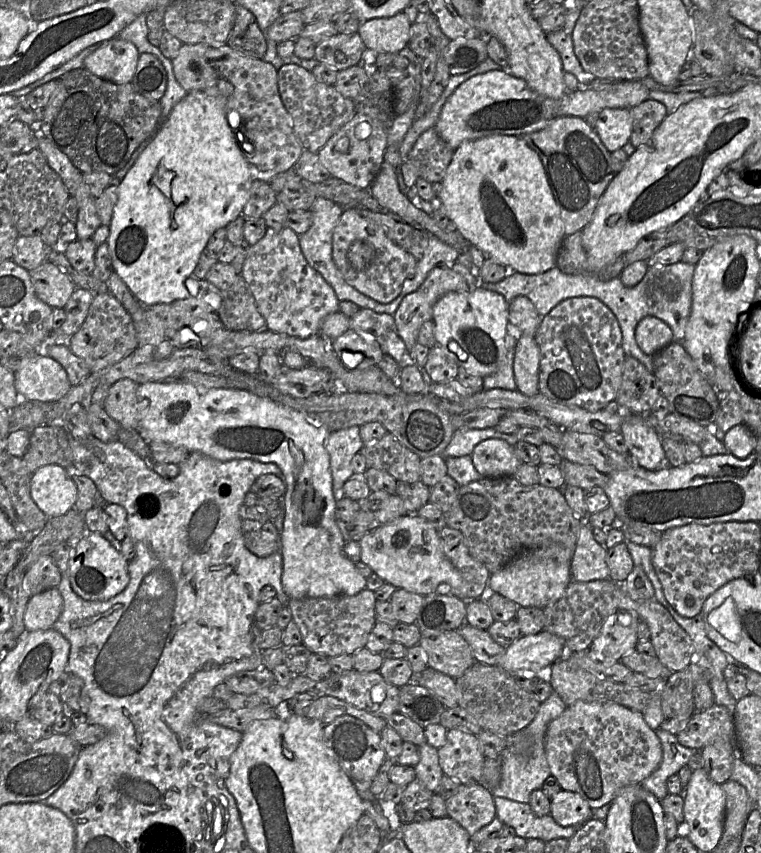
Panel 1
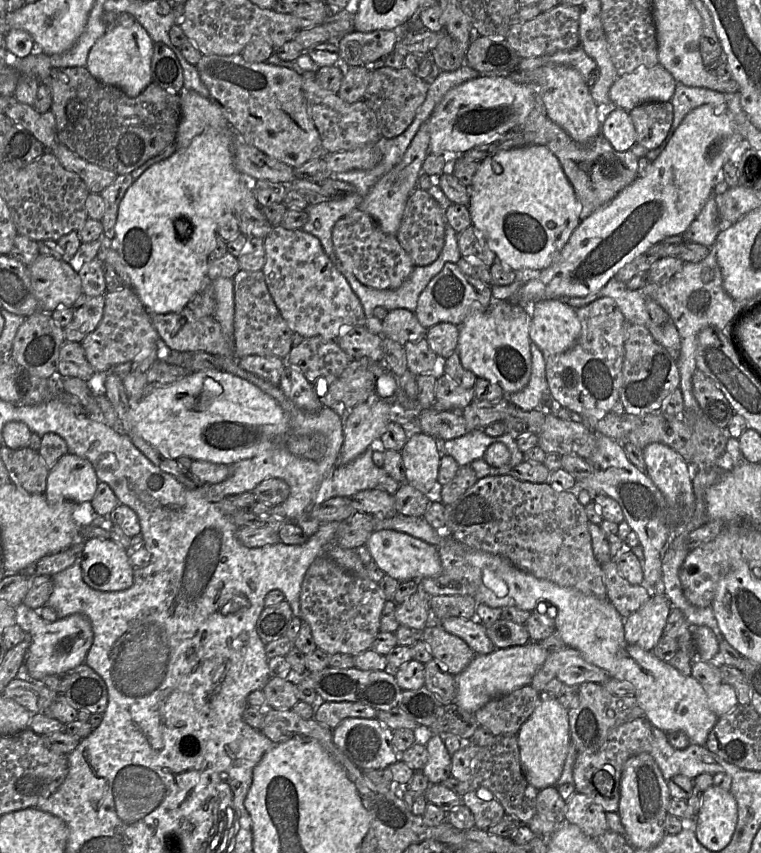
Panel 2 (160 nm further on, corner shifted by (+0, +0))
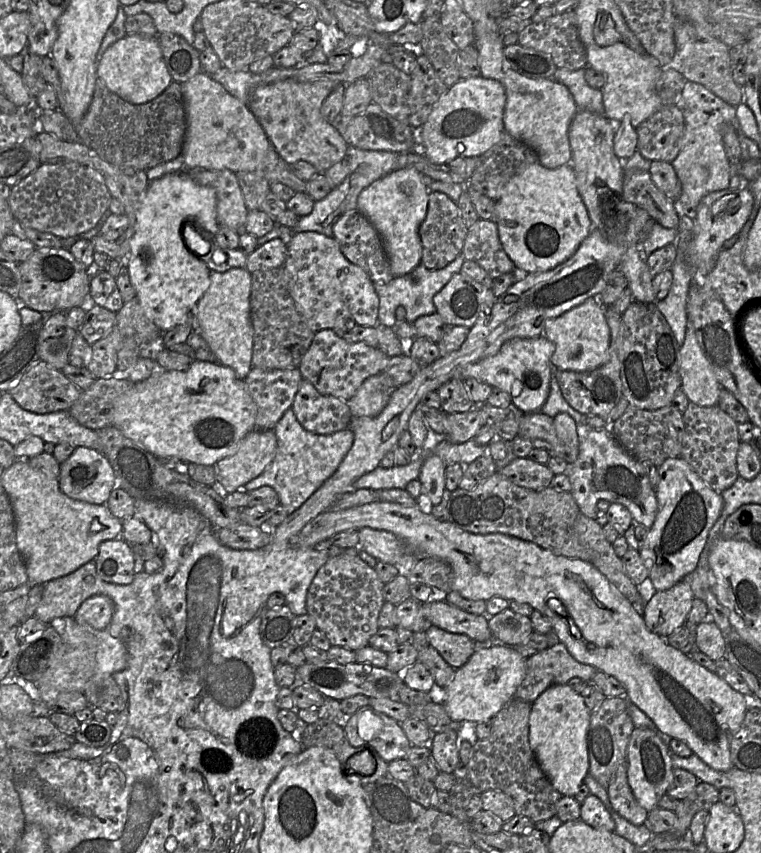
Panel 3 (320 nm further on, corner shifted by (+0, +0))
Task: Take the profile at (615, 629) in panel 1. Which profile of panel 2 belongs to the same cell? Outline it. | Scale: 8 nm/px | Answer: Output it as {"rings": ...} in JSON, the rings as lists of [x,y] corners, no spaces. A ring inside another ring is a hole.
{"rings":[[[661,579],[661,589],[659,591],[658,589],[651,589],[651,590],[652,590],[651,598],[637,611],[633,612],[628,617],[624,618],[624,623],[623,623],[625,640],[628,643],[637,645],[647,651],[652,651],[653,648],[657,645],[657,643],[661,639],[661,637],[663,636],[664,629],[672,608],[668,597],[662,592],[662,579]]]}

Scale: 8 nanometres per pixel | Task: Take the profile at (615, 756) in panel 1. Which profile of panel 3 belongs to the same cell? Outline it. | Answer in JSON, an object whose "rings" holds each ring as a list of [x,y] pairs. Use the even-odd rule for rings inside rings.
{"rings":[[[627,763],[618,767],[606,791],[612,807],[621,817],[637,826],[645,823],[649,812],[639,805],[628,784]]]}

